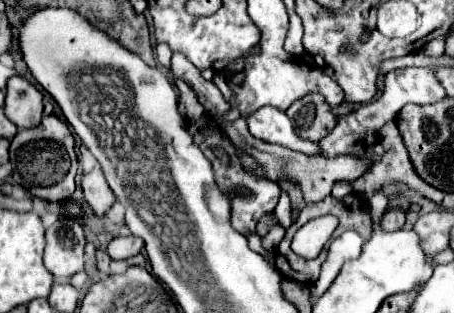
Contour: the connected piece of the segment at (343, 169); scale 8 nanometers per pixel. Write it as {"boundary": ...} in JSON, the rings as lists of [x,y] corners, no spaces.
{"boundary":[[[243,119],[235,121],[235,123],[219,123],[221,129],[229,135],[229,139],[235,143],[235,145],[241,145],[241,149],[249,151],[249,155],[257,157],[257,161],[261,165],[265,165],[265,171],[267,175],[271,175],[271,179],[275,179],[273,175],[279,175],[279,173],[287,173],[291,177],[297,177],[299,183],[301,183],[301,191],[303,191],[303,197],[305,197],[305,203],[319,203],[323,201],[329,193],[331,193],[331,187],[335,183],[335,179],[349,179],[347,175],[351,175],[351,181],[355,181],[357,177],[361,177],[367,169],[369,169],[369,161],[365,159],[357,159],[357,157],[335,157],[335,159],[321,159],[321,157],[309,157],[305,153],[297,153],[297,151],[287,151],[283,149],[281,145],[271,145],[271,143],[265,143],[265,141],[259,141],[255,139],[249,129],[247,129],[247,123]]]}

